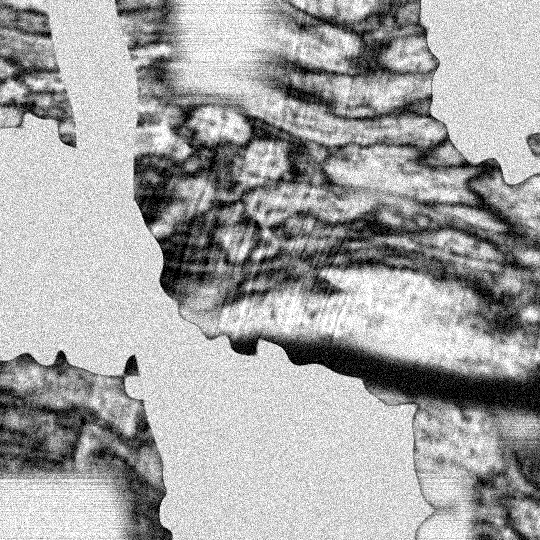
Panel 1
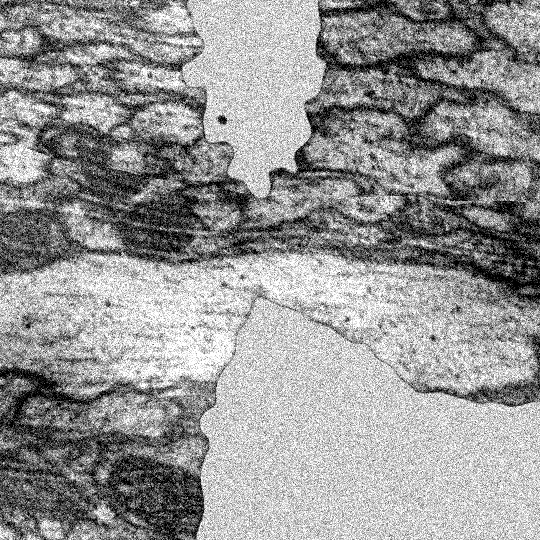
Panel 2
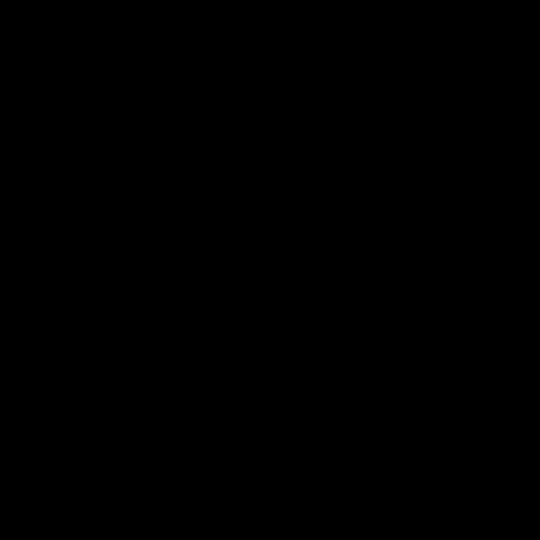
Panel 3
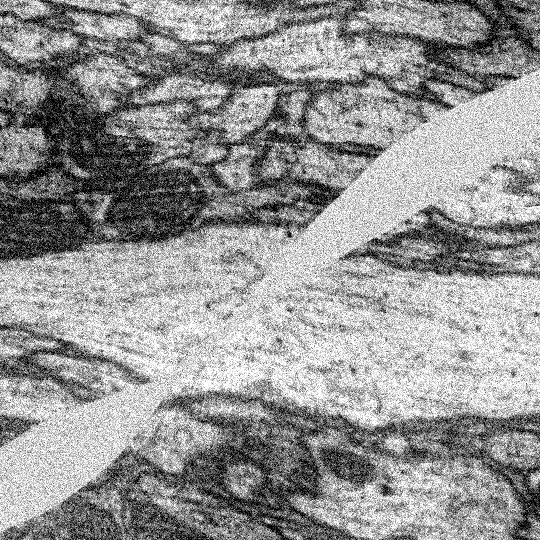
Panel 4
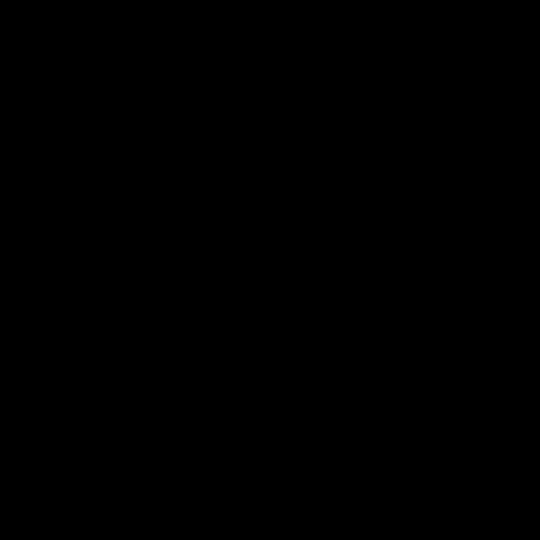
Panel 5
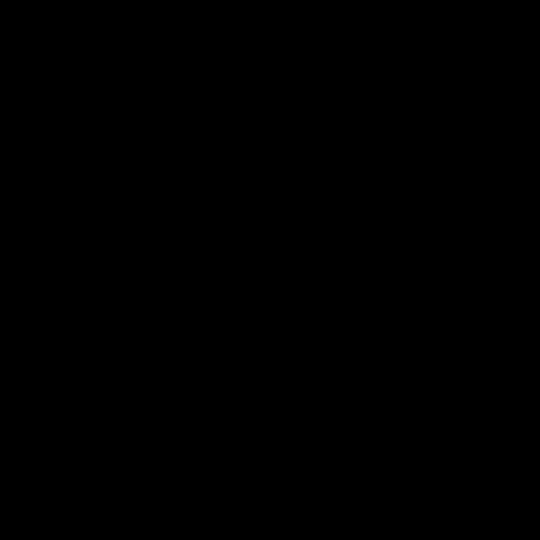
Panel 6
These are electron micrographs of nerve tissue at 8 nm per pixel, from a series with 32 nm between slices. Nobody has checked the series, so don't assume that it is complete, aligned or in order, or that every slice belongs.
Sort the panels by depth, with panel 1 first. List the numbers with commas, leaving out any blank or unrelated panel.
1, 2, 4

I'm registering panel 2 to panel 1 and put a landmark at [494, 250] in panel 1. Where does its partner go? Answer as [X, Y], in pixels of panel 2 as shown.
[496, 247]

